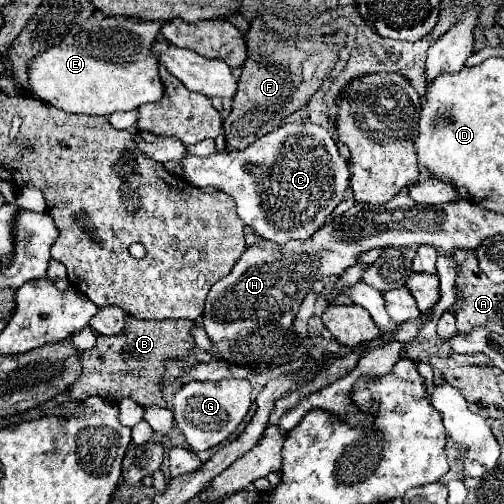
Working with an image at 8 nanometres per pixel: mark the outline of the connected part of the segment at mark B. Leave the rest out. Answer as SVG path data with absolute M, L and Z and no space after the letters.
M129 316L121 334L117 336L97 336L97 342L91 350L79 352L81 358L81 376L67 388L73 400L83 400L87 396L101 396L111 404L119 404L123 398L133 398L143 408L149 406L167 406L163 388L165 388L165 362L169 360L185 360L195 348L195 338L191 330L195 328L193 320L139 320Z

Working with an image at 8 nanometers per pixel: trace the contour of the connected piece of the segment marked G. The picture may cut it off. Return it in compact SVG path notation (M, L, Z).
M219 380L219 382L191 382L183 384L179 392L173 396L173 412L175 424L187 438L191 450L209 450L221 442L225 442L235 428L243 422L251 404L251 386L249 380Z

